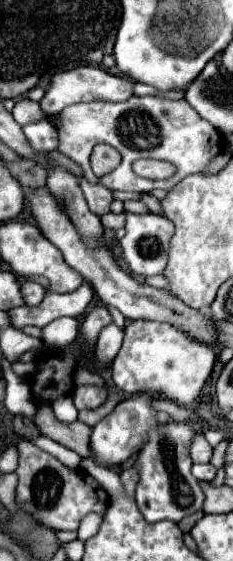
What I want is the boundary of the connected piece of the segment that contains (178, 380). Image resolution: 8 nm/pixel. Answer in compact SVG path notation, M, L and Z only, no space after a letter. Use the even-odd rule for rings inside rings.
M132 321L126 327L122 349L112 363L112 381L124 393L164 393L182 407L194 407L204 383L212 373L214 361L216 347L198 343L170 323Z

